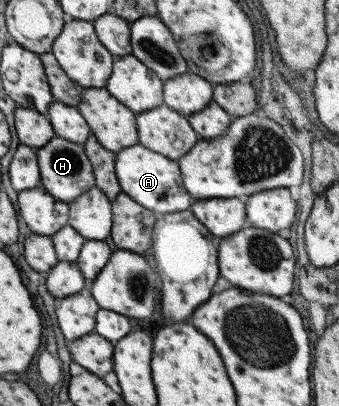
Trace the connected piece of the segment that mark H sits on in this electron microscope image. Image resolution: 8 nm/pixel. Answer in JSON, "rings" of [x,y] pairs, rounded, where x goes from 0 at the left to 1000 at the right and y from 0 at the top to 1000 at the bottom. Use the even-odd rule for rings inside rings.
{"rings":[[[159,333],[127,362],[103,367],[103,377],[112,421],[121,426],[115,461],[168,495],[201,502],[277,458],[271,411],[242,355],[209,352]]]}

